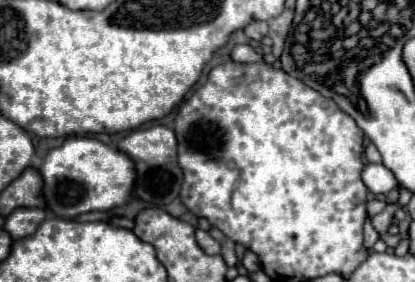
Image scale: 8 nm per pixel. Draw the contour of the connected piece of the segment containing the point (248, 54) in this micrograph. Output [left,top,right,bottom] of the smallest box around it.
[231,45,263,63]

